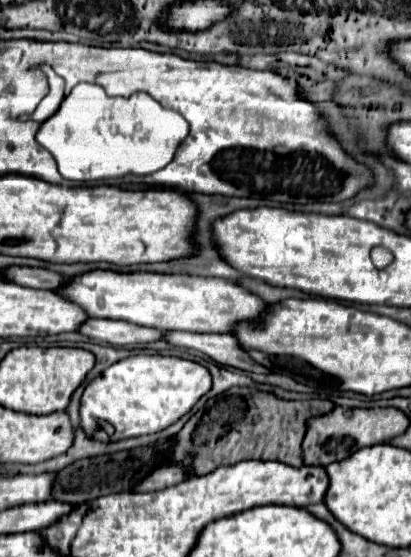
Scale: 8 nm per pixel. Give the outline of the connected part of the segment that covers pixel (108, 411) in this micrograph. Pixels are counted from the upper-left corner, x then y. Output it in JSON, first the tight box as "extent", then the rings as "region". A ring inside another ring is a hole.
{"extent":[80,354,212,442],"region":[[[158,354],[130,356],[106,368],[102,376],[94,378],[86,386],[80,404],[80,426],[88,436],[104,442],[154,434],[180,420],[184,414],[188,414],[190,408],[206,392],[210,392],[210,388],[212,376],[208,368],[198,362]],[[108,424],[112,424],[114,428],[110,438]]]}

